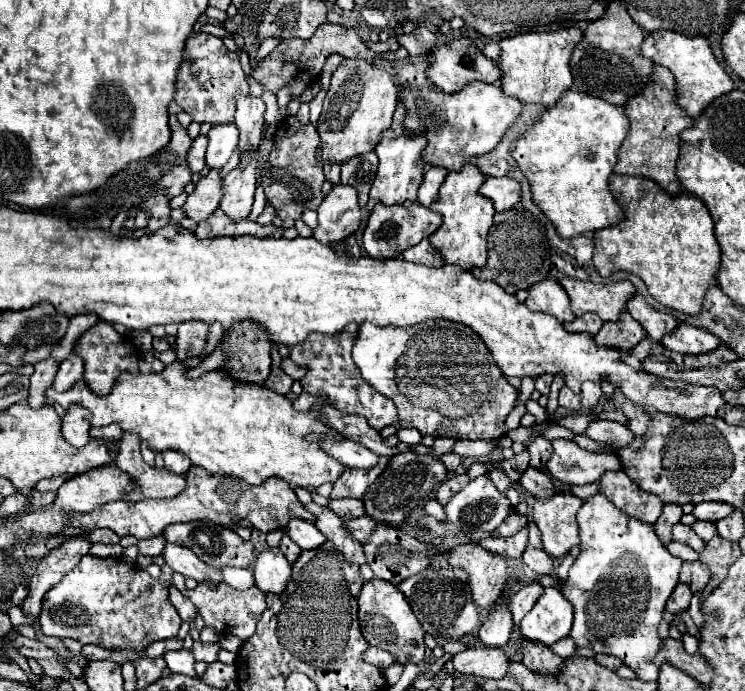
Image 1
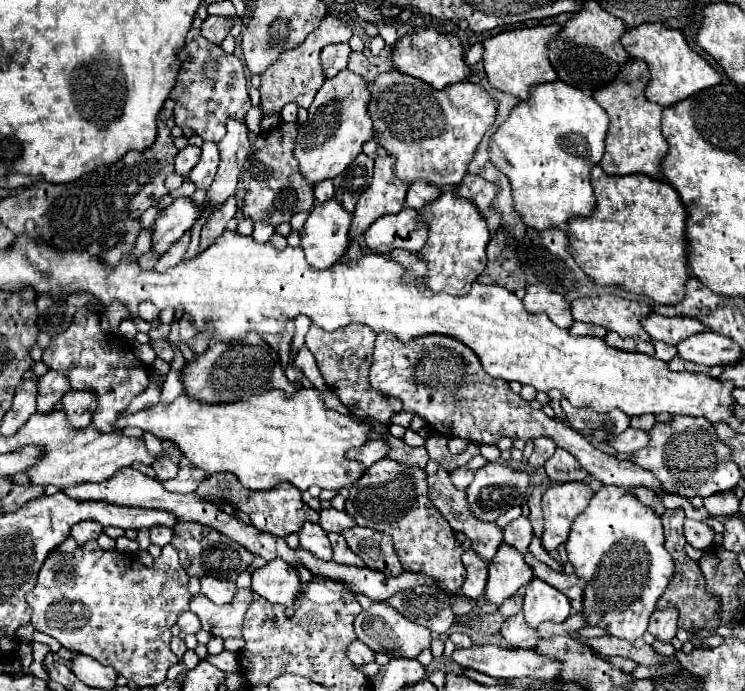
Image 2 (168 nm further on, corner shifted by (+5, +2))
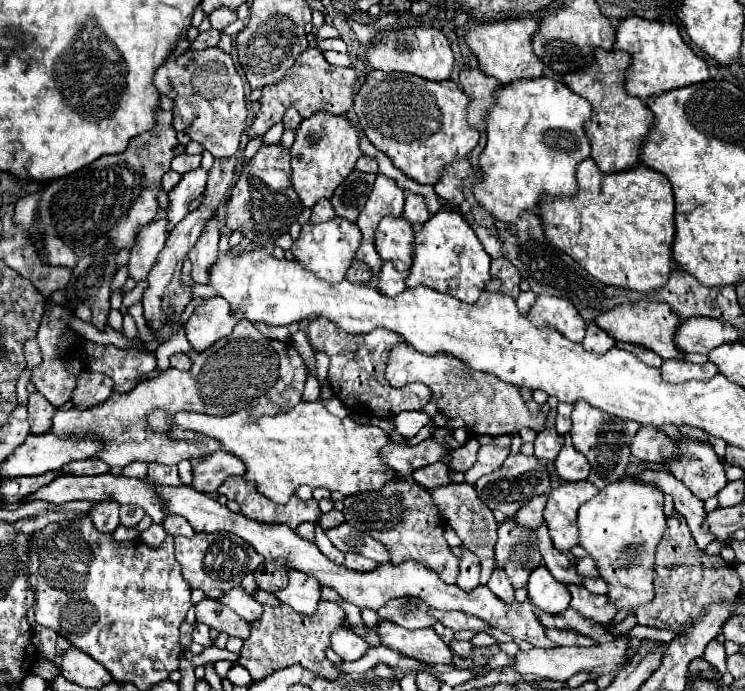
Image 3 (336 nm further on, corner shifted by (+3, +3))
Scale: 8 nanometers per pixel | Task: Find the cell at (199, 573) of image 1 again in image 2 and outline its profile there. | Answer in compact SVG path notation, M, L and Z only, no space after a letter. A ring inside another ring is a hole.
M203 576L201 578L201 592L215 604L231 602L235 590L237 590L235 582L219 580L219 578L211 578L211 576Z

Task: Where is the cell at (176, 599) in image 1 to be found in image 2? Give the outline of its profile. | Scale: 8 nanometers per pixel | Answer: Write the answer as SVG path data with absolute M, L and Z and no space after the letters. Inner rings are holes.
M187 610L185 614L181 614L181 616L179 616L177 626L179 626L179 628L181 628L181 632L185 632L185 634L195 634L195 632L201 628L199 618L197 618L191 610Z

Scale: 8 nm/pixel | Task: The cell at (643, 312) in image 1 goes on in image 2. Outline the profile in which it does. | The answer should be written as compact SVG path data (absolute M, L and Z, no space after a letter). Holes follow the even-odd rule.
M653 312L649 316L645 316L641 320L641 324L645 326L645 332L653 340L661 340L661 342L667 342L667 344L677 344L679 340L685 340L691 334L699 334L699 332L707 330L695 318L687 318L687 316L665 318L665 316L659 316L659 314L653 314Z

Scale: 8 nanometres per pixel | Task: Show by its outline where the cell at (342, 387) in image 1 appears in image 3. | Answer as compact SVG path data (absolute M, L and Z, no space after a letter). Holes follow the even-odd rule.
M317 317L309 323L309 341L315 351L327 351L331 365L329 365L329 381L333 387L335 397L343 401L351 415L361 417L381 417L389 419L401 411L421 411L429 399L431 389L425 385L405 385L401 389L391 387L385 381L385 357L389 357L389 349L393 345L401 345L401 335L387 331L387 329L373 329L371 333L353 337L343 329L331 325L327 317Z

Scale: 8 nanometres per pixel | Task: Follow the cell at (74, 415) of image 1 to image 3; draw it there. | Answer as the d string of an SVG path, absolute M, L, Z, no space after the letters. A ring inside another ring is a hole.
M81 371L77 377L77 387L73 391L73 403L77 409L89 409L101 401L107 401L113 393L113 381L101 373Z

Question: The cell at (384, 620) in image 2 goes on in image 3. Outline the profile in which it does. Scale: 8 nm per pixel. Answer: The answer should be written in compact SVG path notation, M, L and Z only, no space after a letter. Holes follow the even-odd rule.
M381 621L375 629L381 643L407 657L425 661L429 665L451 665L453 653L433 629L403 629L395 623Z

